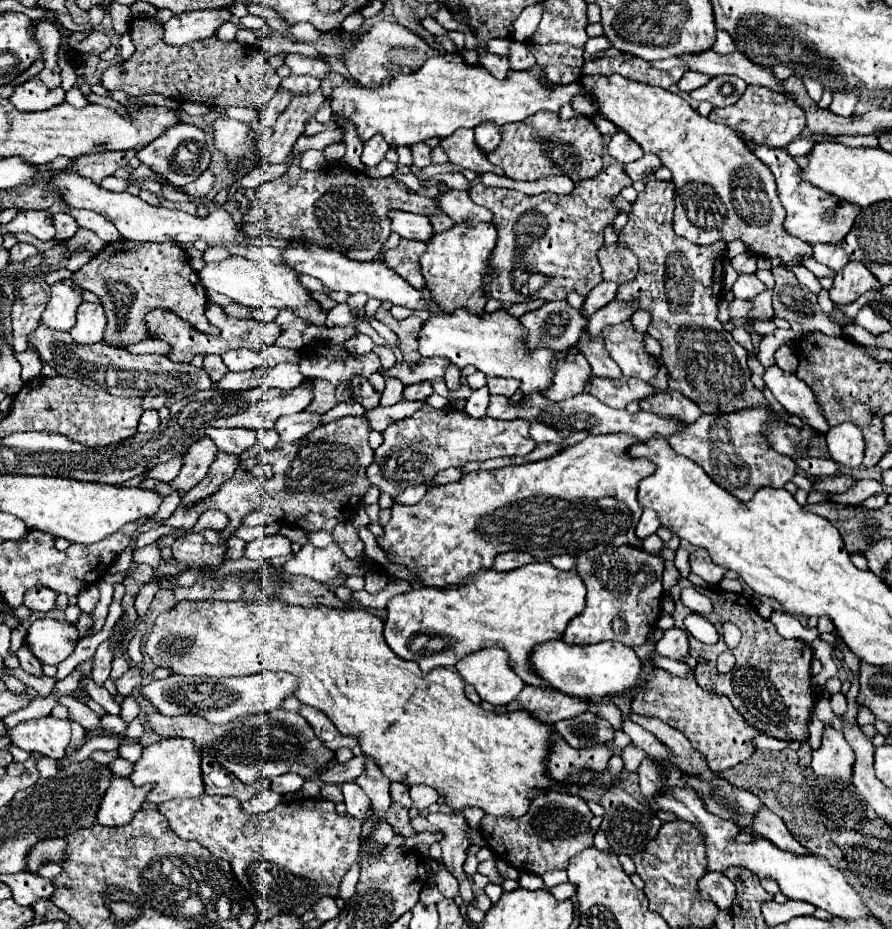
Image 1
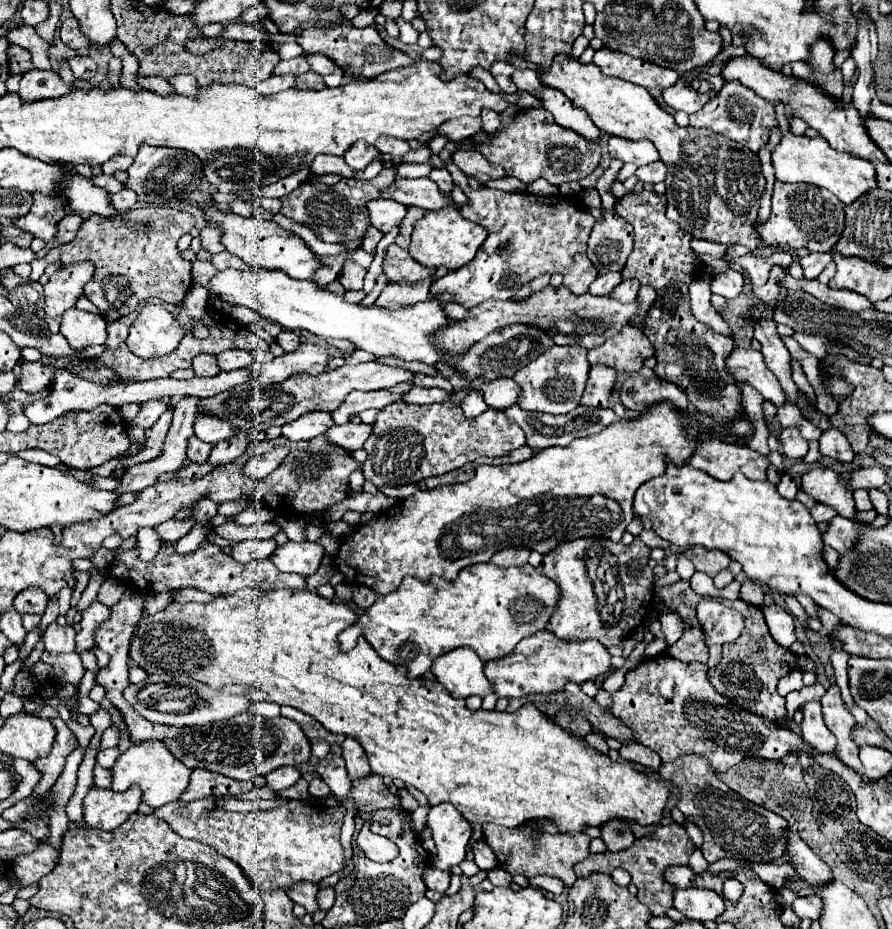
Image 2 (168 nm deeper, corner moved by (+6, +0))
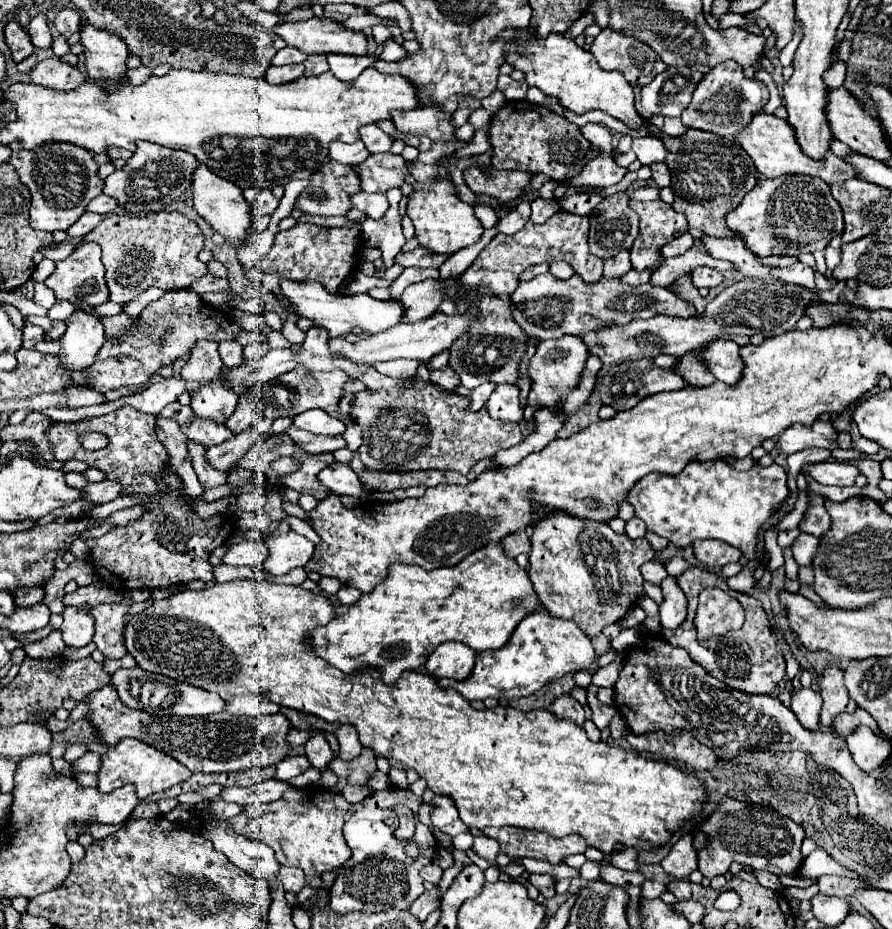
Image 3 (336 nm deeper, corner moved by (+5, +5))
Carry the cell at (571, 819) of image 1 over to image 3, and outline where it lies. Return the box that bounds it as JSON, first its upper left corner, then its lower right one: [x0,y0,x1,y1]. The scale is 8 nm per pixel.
[485,828,587,864]

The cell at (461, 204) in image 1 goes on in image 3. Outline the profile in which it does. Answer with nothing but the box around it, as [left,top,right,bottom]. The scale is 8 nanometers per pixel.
[353,152,409,192]

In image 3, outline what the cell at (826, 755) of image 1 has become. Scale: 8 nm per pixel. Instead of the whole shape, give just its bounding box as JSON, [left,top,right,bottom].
[791,688,821,730]

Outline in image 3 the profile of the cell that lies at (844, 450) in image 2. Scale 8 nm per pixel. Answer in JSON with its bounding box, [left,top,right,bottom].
[781,420,837,454]

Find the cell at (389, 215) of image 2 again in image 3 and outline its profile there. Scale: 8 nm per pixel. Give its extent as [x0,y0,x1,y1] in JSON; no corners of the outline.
[349,192,389,220]

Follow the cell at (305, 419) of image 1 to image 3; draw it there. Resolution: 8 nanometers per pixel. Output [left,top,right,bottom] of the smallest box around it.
[293,410,345,436]

